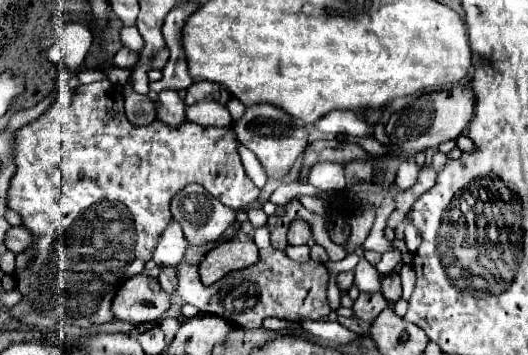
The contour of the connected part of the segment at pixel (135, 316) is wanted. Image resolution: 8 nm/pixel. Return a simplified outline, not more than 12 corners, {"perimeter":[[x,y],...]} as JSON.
{"perimeter":[[149,275],[123,283],[113,301],[119,321],[153,321],[171,295]]}

